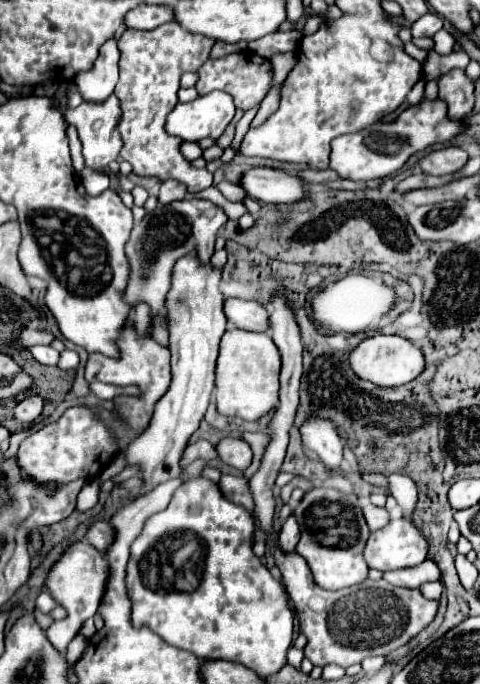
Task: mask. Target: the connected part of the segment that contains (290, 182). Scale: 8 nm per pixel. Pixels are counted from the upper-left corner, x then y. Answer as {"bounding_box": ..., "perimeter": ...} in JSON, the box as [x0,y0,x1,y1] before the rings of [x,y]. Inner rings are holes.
{"bounding_box":[242,168,306,204],"perimeter":[[[250,168],[242,174],[242,190],[264,204],[282,204],[294,202],[306,196],[304,184],[296,174],[286,174],[272,168]]]}

